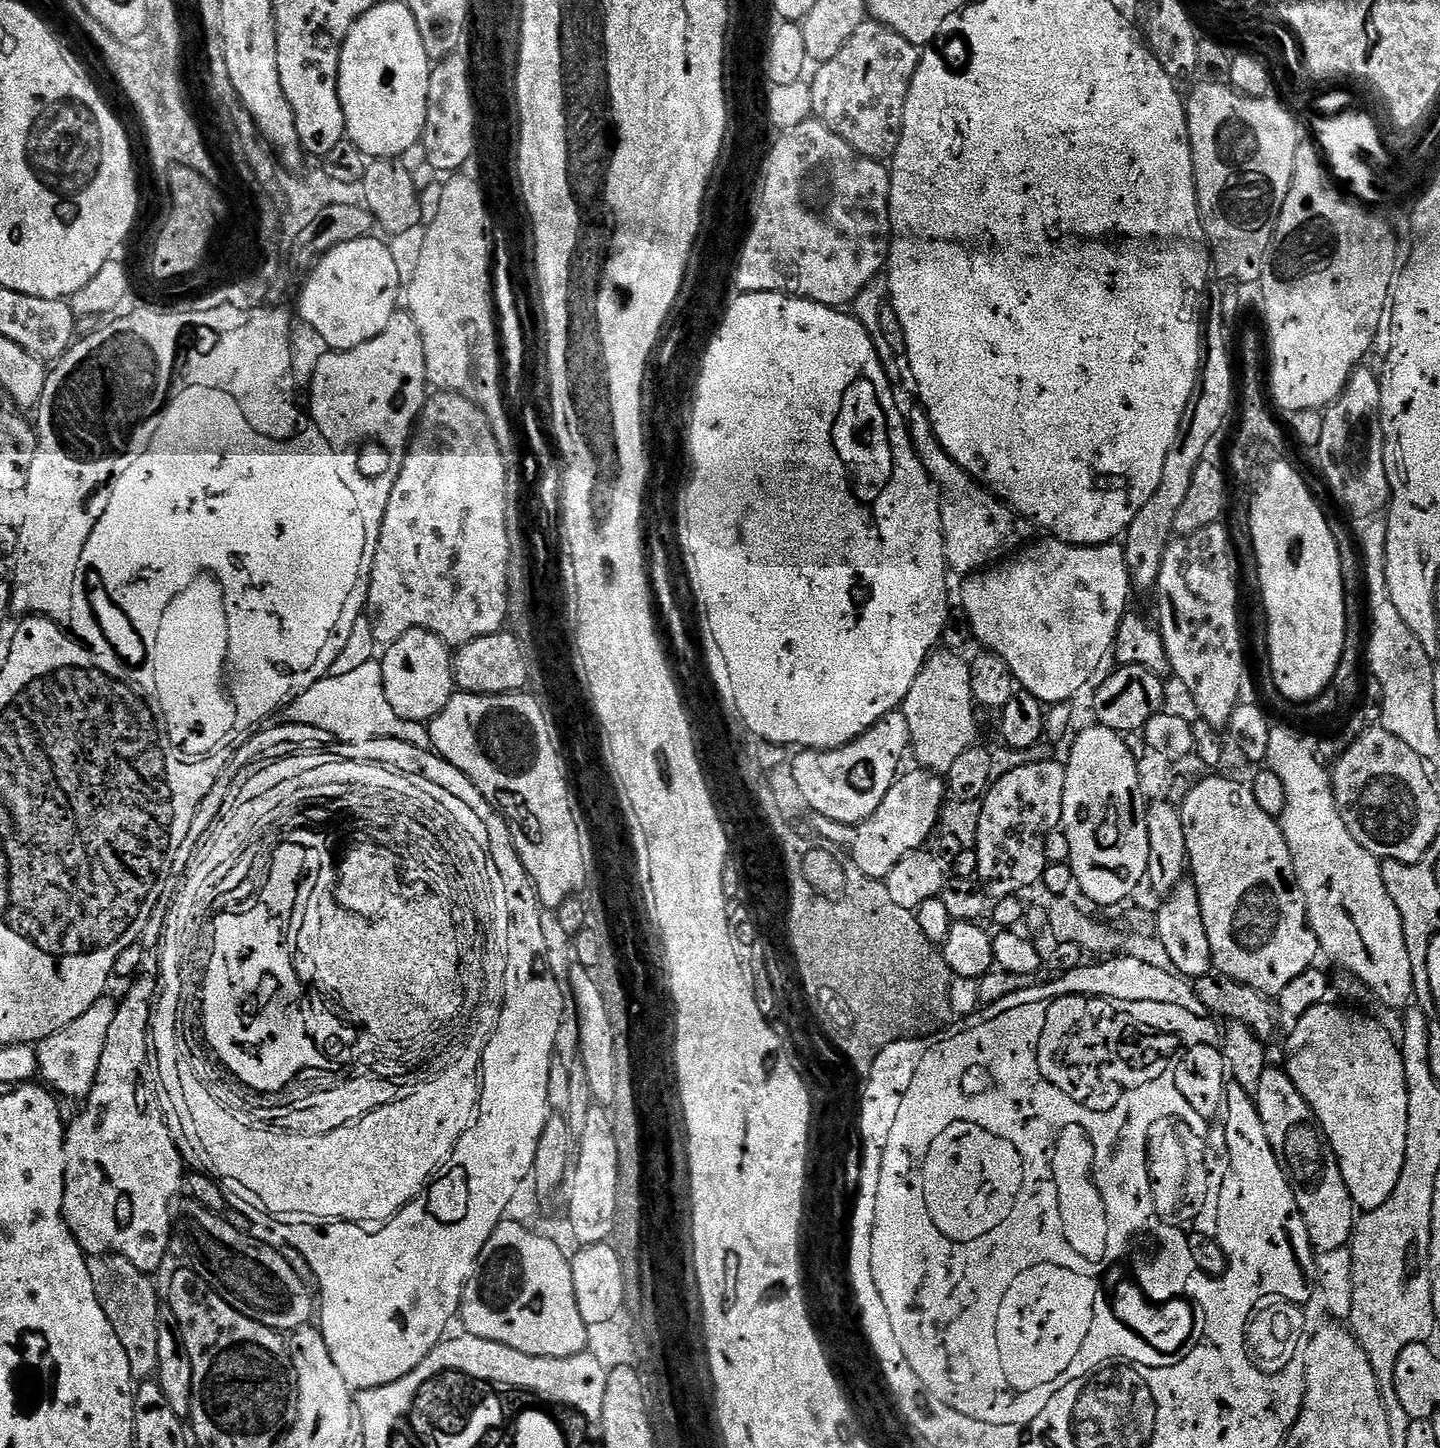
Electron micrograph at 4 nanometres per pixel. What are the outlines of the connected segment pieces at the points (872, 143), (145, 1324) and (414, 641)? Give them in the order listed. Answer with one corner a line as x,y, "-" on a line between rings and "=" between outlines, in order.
865,19
864,24
858,26
854,38
850,38
850,42
846,42
846,46
842,46
842,50
838,50
834,58
815,69
816,77
810,80
813,94
812,116
834,130
834,134
838,134
838,138
845,140
858,154
881,162
891,161
902,142
904,115
906,106
910,103
912,79
920,71
921,55
921,49
906,42
902,34
879,24
877,20
=
109,1254
103,1258
89,1259
88,1269
92,1275
94,1294
100,1300
106,1318
110,1318
110,1326
114,1326
122,1342
122,1348
126,1350
132,1376
153,1377
159,1366
159,1322
162,1311
161,1299
159,1302
156,1288
151,1281
153,1279
147,1273
138,1270
125,1256
=
415,628
387,645
383,652
382,674
386,698
390,698
394,714
407,720
431,722
454,694
454,656
449,645
433,632

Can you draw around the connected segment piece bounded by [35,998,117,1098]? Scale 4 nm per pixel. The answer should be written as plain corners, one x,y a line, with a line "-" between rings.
101,998
74,1022
59,1028
45,1040
35,1045
36,1067
39,1075
44,1076
43,1083
53,1093
64,1096
81,1096
87,1098
92,1093
96,1075
102,1062
102,1050
106,1046
106,1034
110,1034
110,1022
114,1022
117,1001

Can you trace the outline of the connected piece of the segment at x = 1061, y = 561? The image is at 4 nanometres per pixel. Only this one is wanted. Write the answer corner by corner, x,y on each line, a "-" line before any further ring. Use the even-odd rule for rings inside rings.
1048,538
1045,544
1034,544
1019,558
967,577
963,581
960,600
964,603
973,634
988,647
985,649
991,655
1002,658
1002,662
1010,666
1021,689
1028,691
1044,706
1067,704
1091,682
1100,663
1113,651
1120,620
1130,608
1127,558
1125,549
1116,542
1081,546

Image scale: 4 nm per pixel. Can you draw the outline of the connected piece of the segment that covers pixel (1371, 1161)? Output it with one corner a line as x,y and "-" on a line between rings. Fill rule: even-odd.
1325,1002
1314,1006
1306,1015
1299,1017
1295,1021
1296,1029
1292,1032
1292,1037
1288,1040
1288,1064
1286,1071
1289,1078
1298,1086
1302,1098
1312,1108
1316,1121
1320,1123
1321,1130
1326,1134
1330,1146
1336,1155
1338,1166
1342,1170
1342,1178
1346,1182
1346,1190
1350,1190
1350,1198
1353,1205
1361,1213
1378,1210
1394,1194
1394,1186
1398,1186
1398,1178
1402,1174
1402,1166
1406,1158
1406,1142
1408,1141
1408,1087
1406,1086
1406,1070
1404,1069
1404,1056
1400,1053
1400,1046
1397,1037
1392,1037
1382,1025
1376,1020
1371,1020
1368,1016
1363,1016
1360,1012
1347,1012
1344,1008
1335,1008
1332,1002

